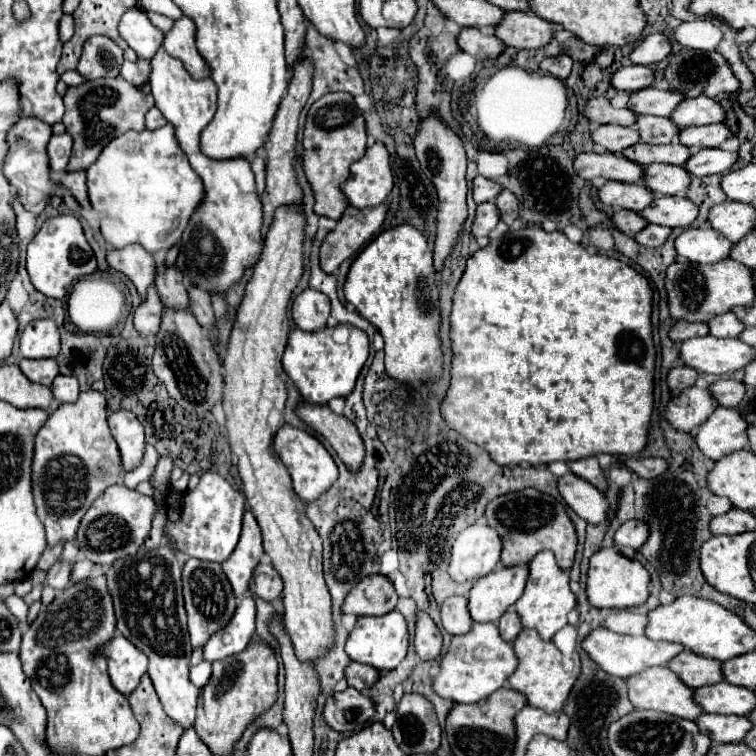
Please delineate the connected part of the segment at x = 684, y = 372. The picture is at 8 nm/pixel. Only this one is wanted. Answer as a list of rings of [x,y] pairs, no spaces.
[[[678,366],[678,368],[674,368],[674,370],[668,372],[666,382],[668,382],[670,390],[684,390],[688,386],[694,386],[696,378],[698,378],[696,370],[692,370],[688,366]]]

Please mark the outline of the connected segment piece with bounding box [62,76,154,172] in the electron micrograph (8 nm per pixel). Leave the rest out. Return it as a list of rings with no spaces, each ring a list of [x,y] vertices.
[[[118,76],[118,78],[100,78],[68,88],[64,94],[64,106],[66,112],[62,122],[66,126],[66,132],[74,138],[68,172],[76,172],[86,170],[92,162],[96,162],[104,146],[116,136],[132,128],[144,130],[144,114],[154,106],[154,98]]]

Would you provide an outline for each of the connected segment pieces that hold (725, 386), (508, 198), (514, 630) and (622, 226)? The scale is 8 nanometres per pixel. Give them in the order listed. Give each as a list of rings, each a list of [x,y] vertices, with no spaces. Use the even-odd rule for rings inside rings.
[[[718,380],[718,382],[710,384],[708,390],[720,406],[736,408],[740,404],[740,400],[744,398],[746,386],[742,382],[736,382],[736,380]]]
[[[502,190],[496,198],[496,206],[500,210],[500,220],[512,226],[512,222],[518,218],[518,200],[510,190]]]
[[[512,608],[500,618],[498,630],[500,630],[500,636],[502,636],[506,642],[512,642],[512,640],[518,636],[518,632],[522,630],[520,618],[518,618],[518,614],[516,614]]]
[[[616,210],[612,214],[612,222],[614,222],[614,228],[620,230],[622,234],[630,236],[630,234],[636,234],[640,232],[648,222],[638,214],[638,212],[630,212],[630,210]]]

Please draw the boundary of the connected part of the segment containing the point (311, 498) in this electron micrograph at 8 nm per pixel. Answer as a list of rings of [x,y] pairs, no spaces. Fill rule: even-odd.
[[[288,424],[284,428],[280,428],[274,438],[274,450],[280,456],[280,460],[284,462],[284,466],[288,468],[296,494],[306,504],[316,502],[316,498],[320,498],[320,494],[324,494],[338,478],[338,466],[334,464],[328,450],[312,434],[300,430],[300,428],[292,428]]]

